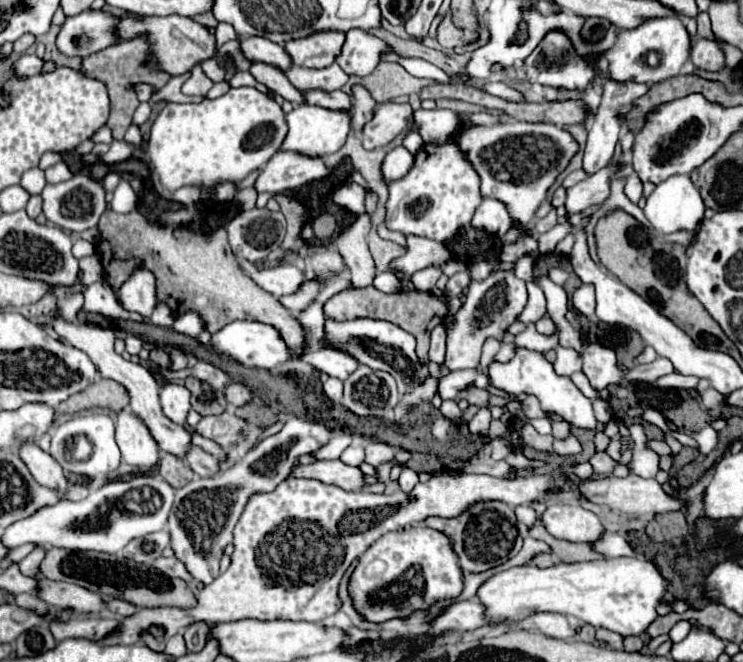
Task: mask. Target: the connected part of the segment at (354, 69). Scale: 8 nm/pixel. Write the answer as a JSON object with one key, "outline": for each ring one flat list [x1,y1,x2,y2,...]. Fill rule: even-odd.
{"outline":[[348,30,342,50,336,56,336,62,346,74,368,76,380,62,382,52,392,52,392,50,380,38,362,30]]}

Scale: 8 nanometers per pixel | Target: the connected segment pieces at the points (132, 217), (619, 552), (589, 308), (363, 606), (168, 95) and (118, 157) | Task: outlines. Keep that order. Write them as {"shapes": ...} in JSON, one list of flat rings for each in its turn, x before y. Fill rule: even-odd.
{"shapes":[[[138,212,132,214,108,214,98,222,98,254,102,258,106,282,114,292,132,276,136,268,146,268,156,278,156,300,166,304,174,316,182,316,188,310,200,314,204,330,218,332,230,320,256,320,274,326,286,342,292,356,304,352,304,328,300,320,284,308,272,294,258,288,252,278,242,272,238,258,234,256,226,230,220,228,212,234,196,234,182,226,150,224]],[[604,530,598,540,590,542,590,548,592,548,594,552,600,552,600,554,608,556,608,558,634,556,634,550,632,550,630,544,626,542,624,534,620,534,620,532,610,532,610,530]],[[582,284,580,288,574,290,574,296,572,296,572,308,594,320,594,310,596,310,596,300,594,300,594,286,592,284]],[[410,526,380,536,360,558,348,580,354,610,368,622,408,618,416,610,430,610,440,600,454,600,462,592,462,568,452,540,434,528]],[[190,74,170,78,170,80,168,80,168,84,166,84,164,88,160,88,160,90,158,90,158,92,152,96,152,100,150,100,150,102,160,102,160,100,166,100,166,102,174,100,174,103,202,102,204,97,186,96,180,92,182,82,184,82,188,76,190,76]],[[116,140,116,142,110,144,110,150,100,156,100,160,106,162,106,164,118,164,118,162,128,160,134,150,136,150,136,148,130,146,128,142,118,142,118,140]]]}

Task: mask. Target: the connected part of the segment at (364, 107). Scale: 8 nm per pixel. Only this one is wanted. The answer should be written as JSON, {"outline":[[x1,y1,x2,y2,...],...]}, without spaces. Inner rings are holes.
{"outline":[[354,86,354,106,352,106,352,126,356,132,364,128,364,124,374,116,376,100,368,94,366,88]]}

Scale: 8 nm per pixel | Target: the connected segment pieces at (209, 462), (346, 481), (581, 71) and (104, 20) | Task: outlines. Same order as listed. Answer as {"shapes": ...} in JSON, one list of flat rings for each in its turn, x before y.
{"shapes":[[[194,446,194,452,190,452,188,464,198,476,216,476,220,472,218,460,214,456,210,456,208,452,204,452,202,448,198,448,198,446]],[[316,460,312,464,296,464,290,470,290,478,312,478,344,490,360,490,364,486,362,472,358,468,342,464,340,460]],[[550,32,542,40,542,44,530,54,530,58,522,64,522,70,526,74,526,80,554,86,554,88,560,88,560,86,562,88,586,88,594,80,594,74,596,74,596,68,592,70,584,58,574,54,570,40,562,32]],[[86,10,78,16,66,18,56,44,60,52,68,56,86,58,94,52,100,52,102,48,120,42,114,40,114,36,110,36,110,28,114,28,114,20,118,20,114,14,94,12,94,10]]]}

